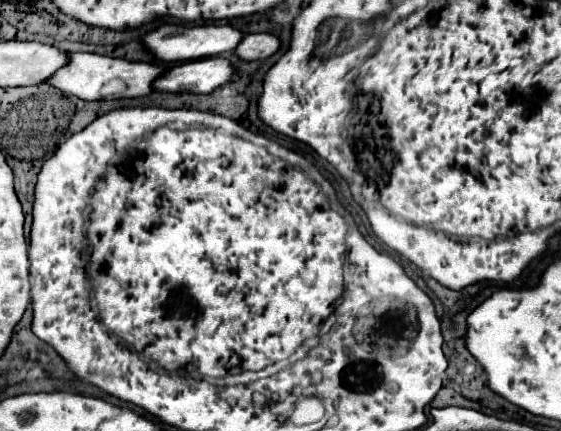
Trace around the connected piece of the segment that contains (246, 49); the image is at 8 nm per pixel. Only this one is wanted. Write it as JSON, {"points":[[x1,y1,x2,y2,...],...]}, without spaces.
{"points":[[243,34,243,42,235,48,235,54,241,60,265,60,275,54,279,40,273,34]]}

